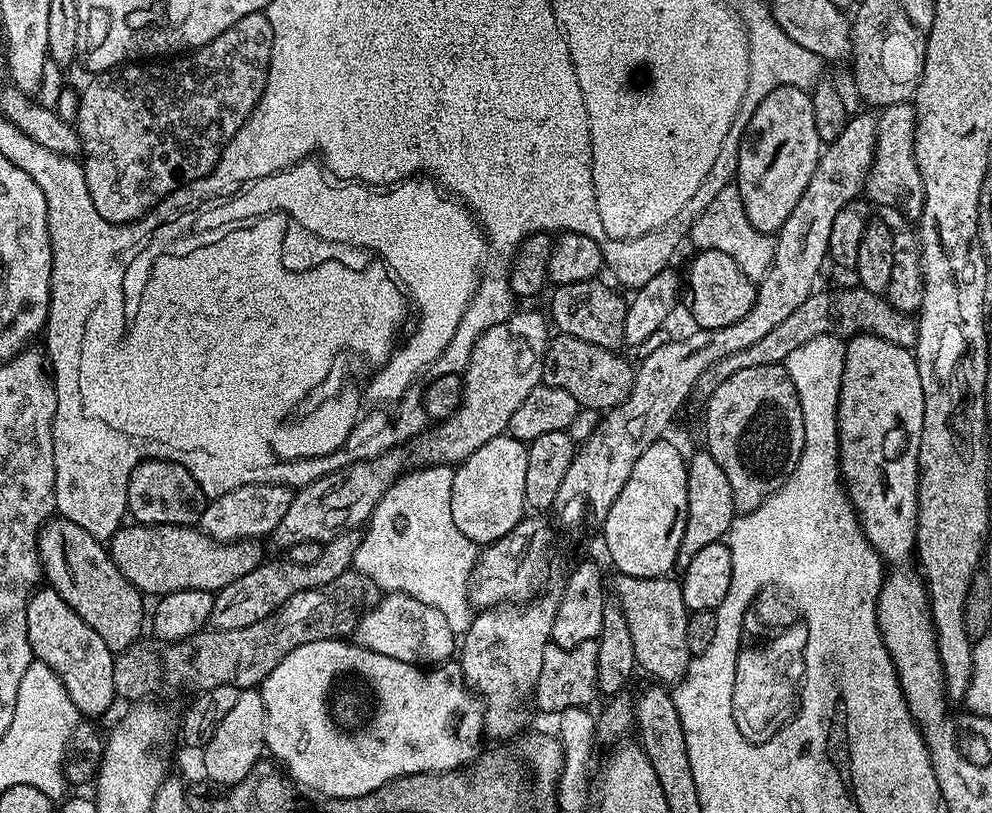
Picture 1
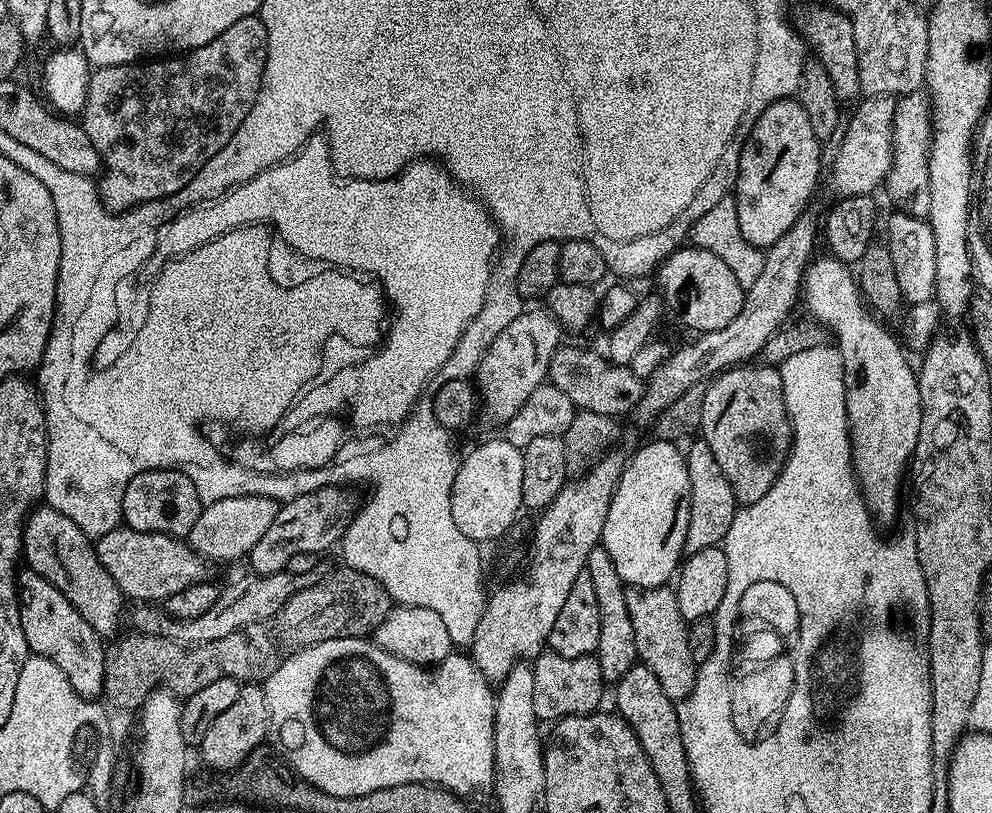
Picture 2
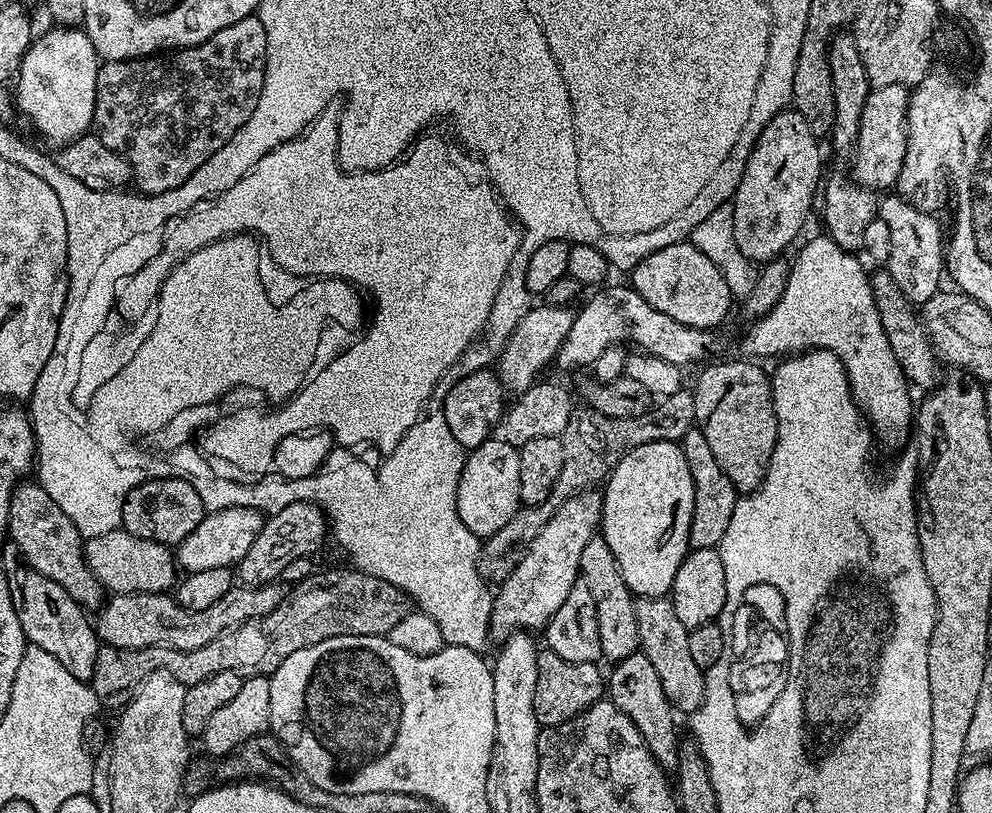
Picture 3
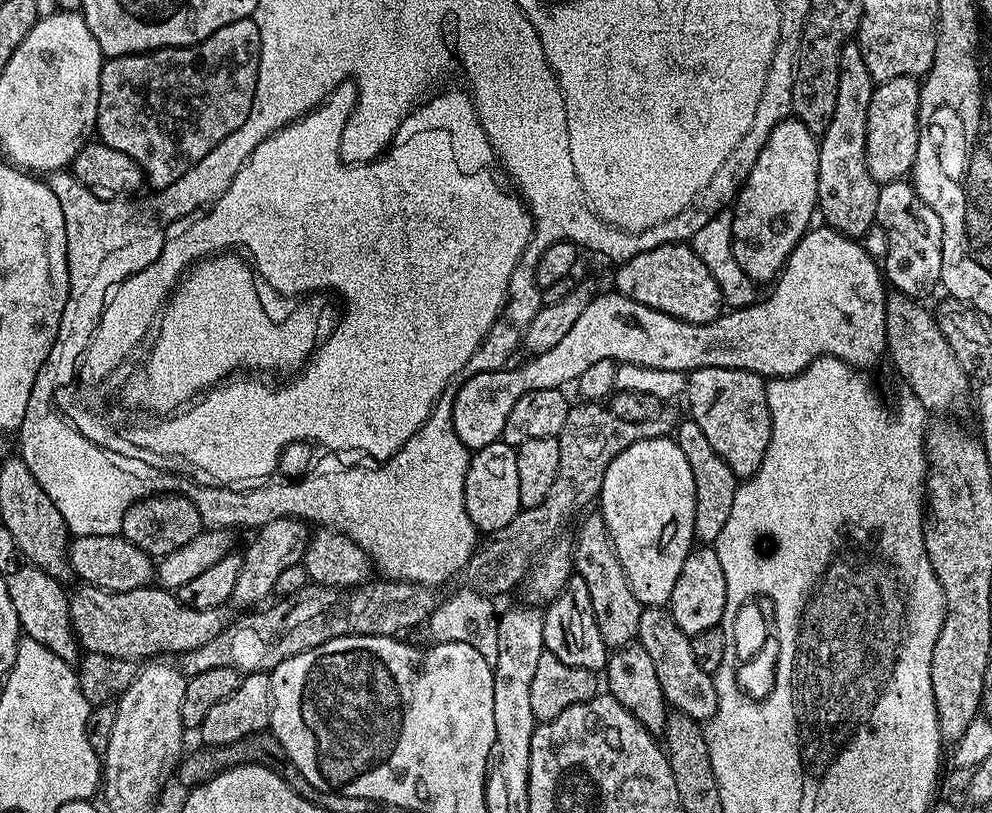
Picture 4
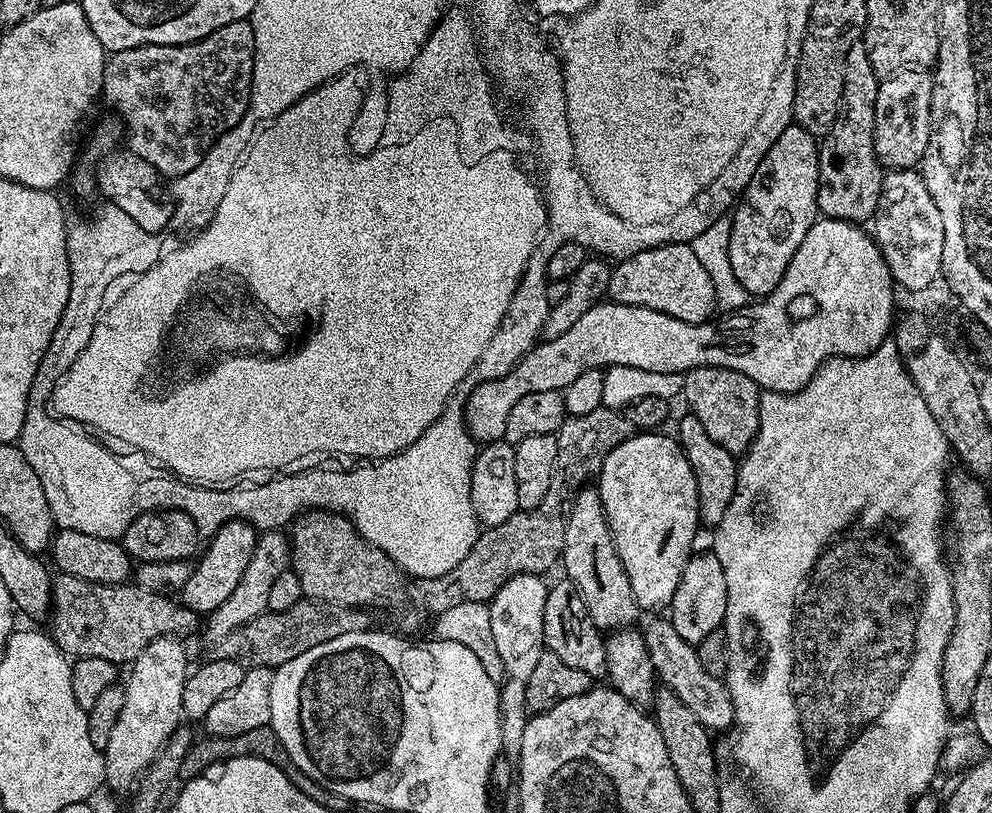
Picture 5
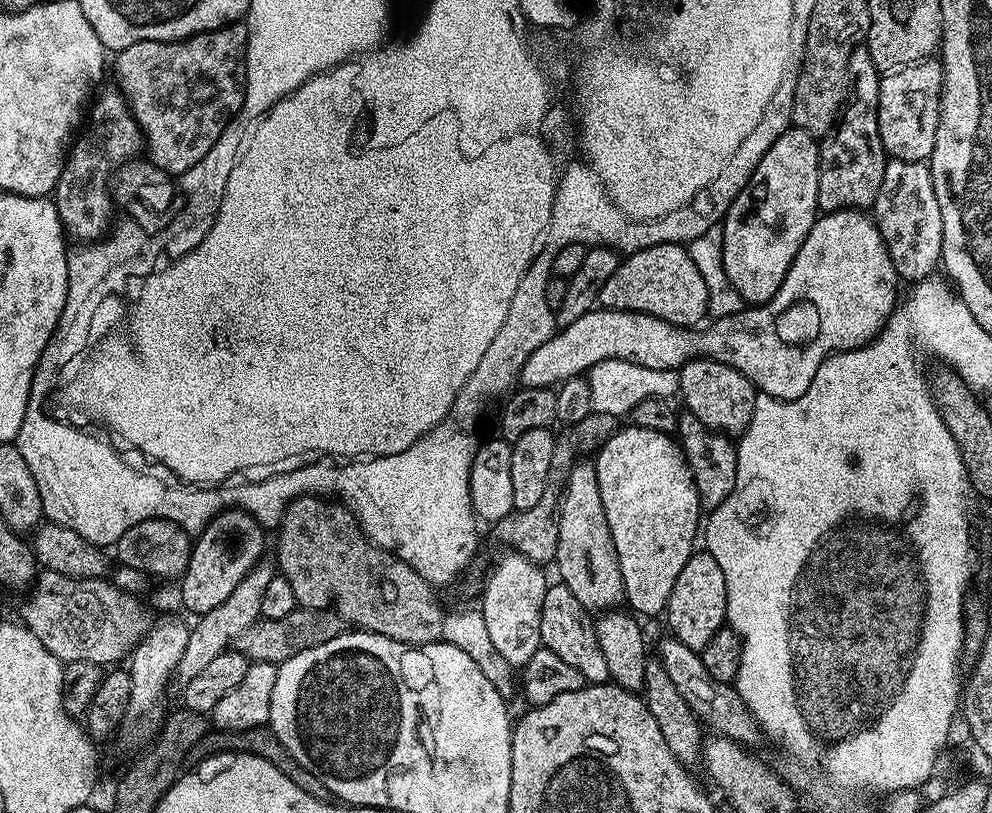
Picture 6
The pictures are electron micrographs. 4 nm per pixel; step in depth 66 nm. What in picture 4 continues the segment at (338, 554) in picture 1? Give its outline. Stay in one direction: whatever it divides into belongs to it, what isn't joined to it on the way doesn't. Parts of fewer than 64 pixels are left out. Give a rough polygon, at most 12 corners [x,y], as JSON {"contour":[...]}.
{"contour":[[80,586],[68,609],[85,653],[133,662],[218,638],[227,607],[161,586]]}

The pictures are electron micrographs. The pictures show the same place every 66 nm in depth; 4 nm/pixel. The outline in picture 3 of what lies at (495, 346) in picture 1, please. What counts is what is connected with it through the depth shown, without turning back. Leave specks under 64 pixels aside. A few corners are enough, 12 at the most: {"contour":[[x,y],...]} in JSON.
{"contour":[[547,302],[529,308],[498,361],[500,382],[525,392],[555,361],[576,317]]}

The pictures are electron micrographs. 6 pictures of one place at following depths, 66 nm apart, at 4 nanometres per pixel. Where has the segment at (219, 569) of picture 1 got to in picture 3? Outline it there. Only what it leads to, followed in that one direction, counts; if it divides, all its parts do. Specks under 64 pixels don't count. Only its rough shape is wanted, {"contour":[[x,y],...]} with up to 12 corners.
{"contour":[[116,528],[87,537],[84,561],[112,594],[167,593],[169,545]]}

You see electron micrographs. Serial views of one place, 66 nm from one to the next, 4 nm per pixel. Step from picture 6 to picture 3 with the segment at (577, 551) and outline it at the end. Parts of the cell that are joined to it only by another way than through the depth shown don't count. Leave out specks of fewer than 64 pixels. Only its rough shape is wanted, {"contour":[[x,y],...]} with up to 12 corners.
{"contour":[[597,534],[580,574],[598,610],[601,657],[640,646],[636,600],[614,550]]}

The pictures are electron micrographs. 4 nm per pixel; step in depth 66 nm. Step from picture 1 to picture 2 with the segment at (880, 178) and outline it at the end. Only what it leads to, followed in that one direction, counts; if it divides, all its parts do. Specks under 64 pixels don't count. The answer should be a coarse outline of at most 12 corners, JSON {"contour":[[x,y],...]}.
{"contour":[[896,101],[892,168],[884,180],[899,211],[928,203],[930,101]]}

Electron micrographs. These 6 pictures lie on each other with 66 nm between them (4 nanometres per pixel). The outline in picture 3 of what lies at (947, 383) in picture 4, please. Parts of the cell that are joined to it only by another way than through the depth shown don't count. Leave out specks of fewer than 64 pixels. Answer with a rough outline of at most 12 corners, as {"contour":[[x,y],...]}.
{"contour":[[886,270],[870,279],[886,342],[909,385],[938,383],[917,305]]}

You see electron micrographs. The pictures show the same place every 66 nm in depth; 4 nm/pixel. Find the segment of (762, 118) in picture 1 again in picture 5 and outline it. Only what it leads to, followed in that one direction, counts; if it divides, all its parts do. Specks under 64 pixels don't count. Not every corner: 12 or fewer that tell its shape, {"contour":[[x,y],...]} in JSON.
{"contour":[[778,134],[730,212],[730,266],[772,294],[816,223],[817,137]]}

